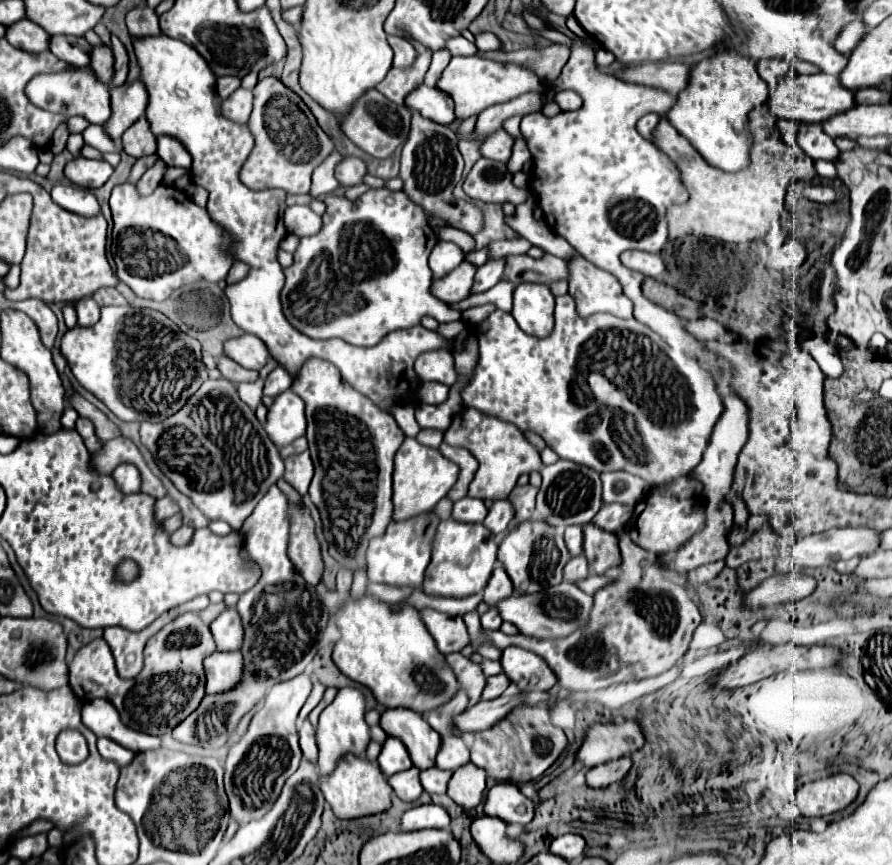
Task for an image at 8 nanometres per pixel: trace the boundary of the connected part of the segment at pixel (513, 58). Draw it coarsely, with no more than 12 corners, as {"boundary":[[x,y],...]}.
{"boundary":[[569,46],[543,50],[503,50],[478,55],[498,62],[519,62],[541,82],[553,82],[569,60]]}

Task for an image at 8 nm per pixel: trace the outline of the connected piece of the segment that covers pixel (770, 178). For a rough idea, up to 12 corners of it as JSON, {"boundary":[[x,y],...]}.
{"boundary":[[747,116],[751,166],[711,168],[667,118],[653,144],[689,192],[667,210],[669,238],[737,244],[773,228],[787,184],[813,160]]}

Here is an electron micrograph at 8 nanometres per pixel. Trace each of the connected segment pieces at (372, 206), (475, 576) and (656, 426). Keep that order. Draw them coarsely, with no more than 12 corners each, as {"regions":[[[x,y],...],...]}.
{"regions":[[[405,192],[329,194],[283,268],[315,340],[375,346],[423,316],[437,238]],[[443,520],[423,592],[483,592],[497,540],[483,524]],[[495,310],[463,406],[559,458],[687,476],[715,378],[635,318]]]}

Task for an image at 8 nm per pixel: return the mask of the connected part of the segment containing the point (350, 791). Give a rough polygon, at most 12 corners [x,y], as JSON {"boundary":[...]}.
{"boundary":[[347,754],[321,792],[337,818],[391,808],[379,766]]}

